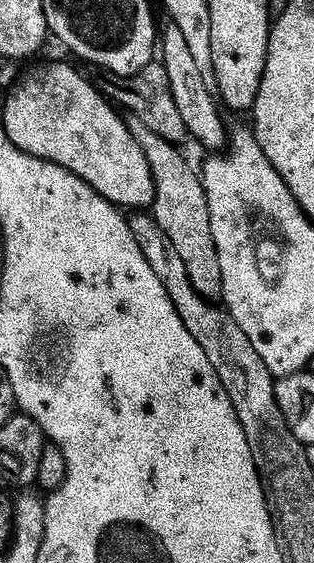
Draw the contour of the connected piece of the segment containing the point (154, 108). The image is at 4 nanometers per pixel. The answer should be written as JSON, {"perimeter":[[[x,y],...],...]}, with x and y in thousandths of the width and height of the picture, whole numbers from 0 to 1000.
{"perimeter":[[[481,110],[455,117],[455,124],[414,135],[369,135],[360,128],[331,124],[309,124],[299,130],[290,140],[306,149],[309,162],[376,194],[395,195],[411,206],[443,210],[443,217],[455,217],[468,231],[506,238],[506,245],[561,258],[580,254],[576,247],[592,247],[596,236],[583,224],[583,210],[570,202],[570,194],[557,190],[557,174],[545,174],[532,124],[513,112]]]}

